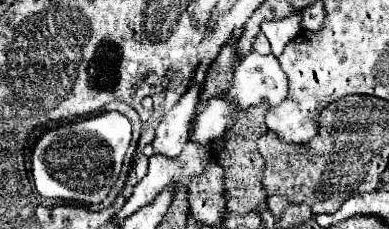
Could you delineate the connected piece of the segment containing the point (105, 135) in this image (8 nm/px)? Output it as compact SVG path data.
M101 113L83 121L63 123L37 137L31 151L35 191L45 199L101 203L115 185L131 141L131 123L121 113Z

